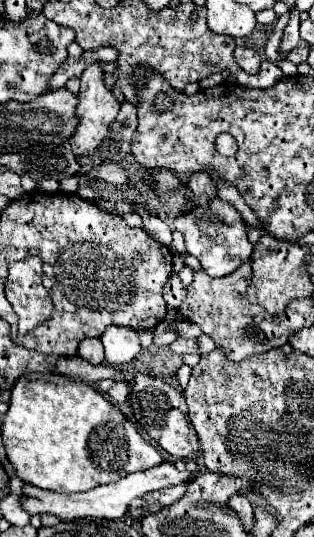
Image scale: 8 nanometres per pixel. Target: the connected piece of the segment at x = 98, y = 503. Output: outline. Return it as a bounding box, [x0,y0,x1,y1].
[22,463,196,521]

